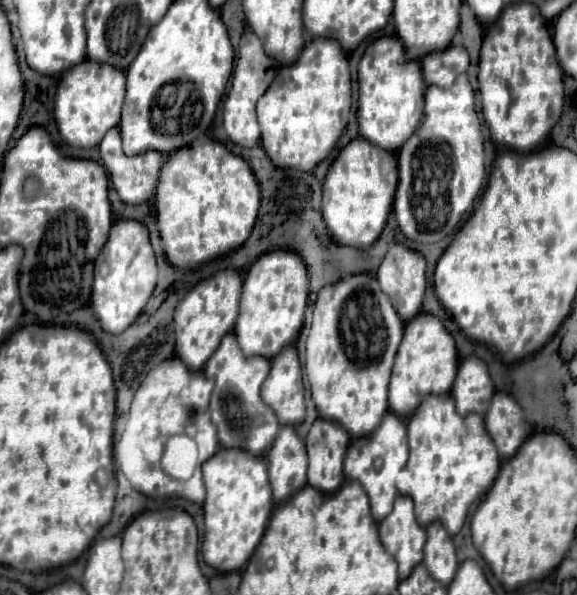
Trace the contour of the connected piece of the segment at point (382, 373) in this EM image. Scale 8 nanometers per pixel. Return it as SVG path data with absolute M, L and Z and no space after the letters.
M369 273L349 275L337 283L325 285L313 307L313 323L307 337L307 379L311 385L313 401L317 405L319 417L327 421L337 421L353 437L363 437L373 433L383 413L387 411L387 385L391 377L391 365L403 337L403 319L395 313L389 297L381 291L375 277Z

